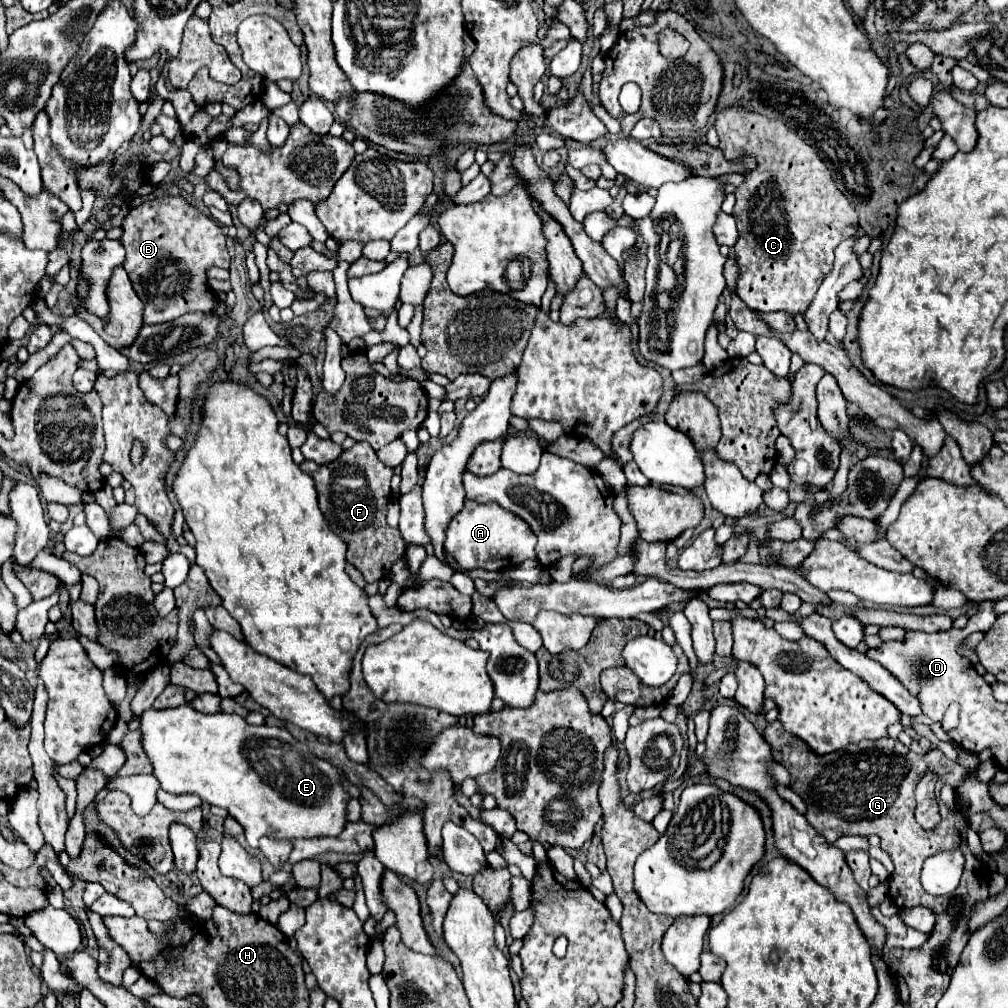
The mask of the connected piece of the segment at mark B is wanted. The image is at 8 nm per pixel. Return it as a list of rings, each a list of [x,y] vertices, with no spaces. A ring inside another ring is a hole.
[[[166,194],[162,198],[146,200],[146,202],[134,206],[124,218],[122,229],[123,235],[119,240],[124,244],[126,250],[123,267],[128,270],[134,290],[144,304],[144,324],[164,324],[164,322],[172,322],[188,312],[212,312],[214,310],[218,296],[208,286],[206,270],[212,266],[218,268],[230,266],[226,236],[224,236],[222,228],[216,224],[216,220],[202,214],[186,198]]]

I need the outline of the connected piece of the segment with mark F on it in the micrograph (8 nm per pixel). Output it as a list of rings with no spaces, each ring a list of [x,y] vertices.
[[[362,440],[344,450],[342,456],[332,464],[320,466],[316,462],[304,460],[300,468],[314,478],[320,510],[332,532],[336,532],[348,546],[346,560],[360,570],[366,584],[390,576],[392,566],[404,552],[404,542],[398,528],[390,528],[386,522],[386,504],[392,494],[390,480],[394,476],[394,470],[382,464],[372,446]]]

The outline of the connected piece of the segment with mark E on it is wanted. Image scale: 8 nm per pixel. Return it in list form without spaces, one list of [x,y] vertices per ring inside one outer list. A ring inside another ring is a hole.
[[[184,704],[184,706],[176,706],[176,708],[168,708],[168,710],[146,710],[140,716],[140,732],[142,732],[142,748],[146,752],[146,756],[152,762],[152,774],[156,776],[156,780],[160,782],[160,788],[170,792],[170,794],[196,794],[200,796],[202,802],[208,804],[216,804],[228,810],[228,814],[238,820],[244,828],[244,836],[248,840],[248,844],[252,848],[258,848],[258,840],[262,836],[272,836],[272,838],[280,838],[280,840],[294,840],[294,838],[320,838],[320,836],[338,836],[344,828],[346,822],[346,802],[348,802],[348,794],[342,790],[340,780],[342,780],[342,772],[338,768],[334,768],[330,762],[320,760],[318,756],[310,754],[308,746],[298,742],[294,744],[294,736],[286,730],[286,728],[274,728],[274,726],[252,726],[248,724],[242,716],[238,714],[202,714],[196,712],[192,706]]]

